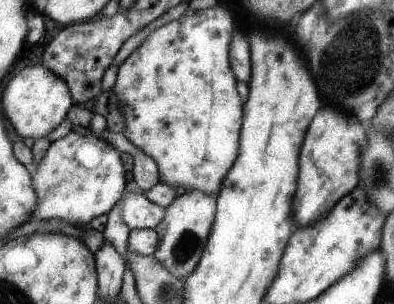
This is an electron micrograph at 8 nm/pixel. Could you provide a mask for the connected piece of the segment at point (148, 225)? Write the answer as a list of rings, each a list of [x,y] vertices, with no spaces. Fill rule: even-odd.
[[[128,193],[120,201],[120,219],[124,221],[124,225],[127,225],[129,230],[154,229],[164,217],[164,211],[166,209],[154,205],[140,193]]]

